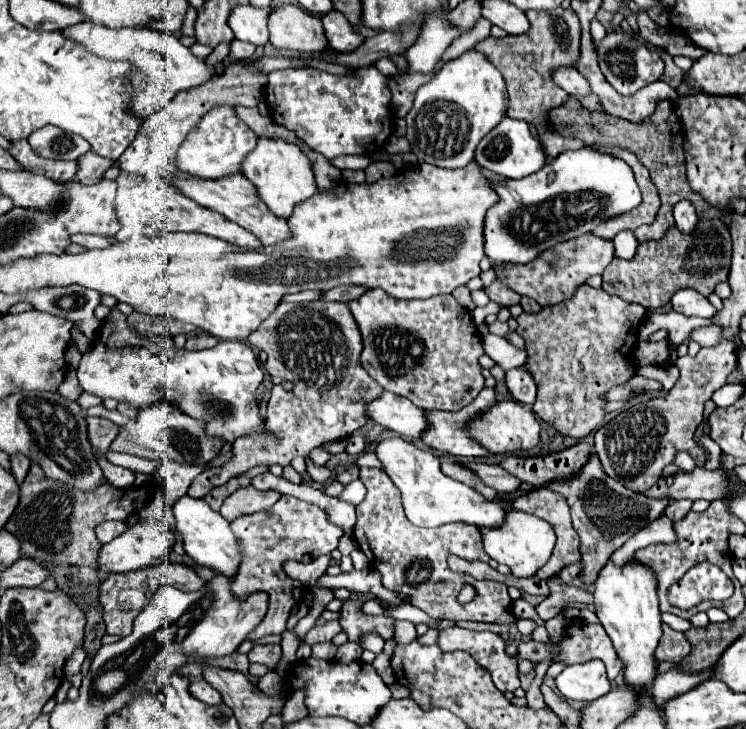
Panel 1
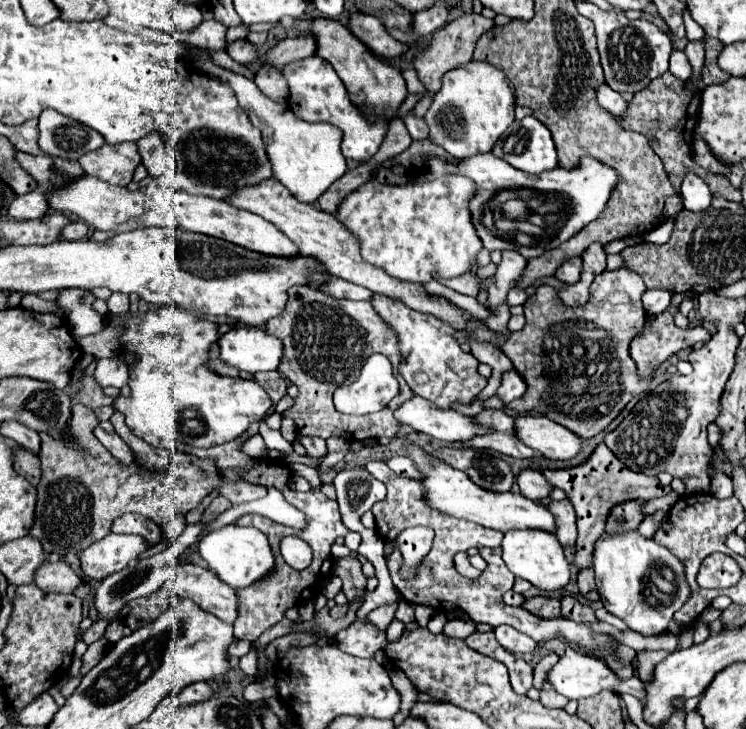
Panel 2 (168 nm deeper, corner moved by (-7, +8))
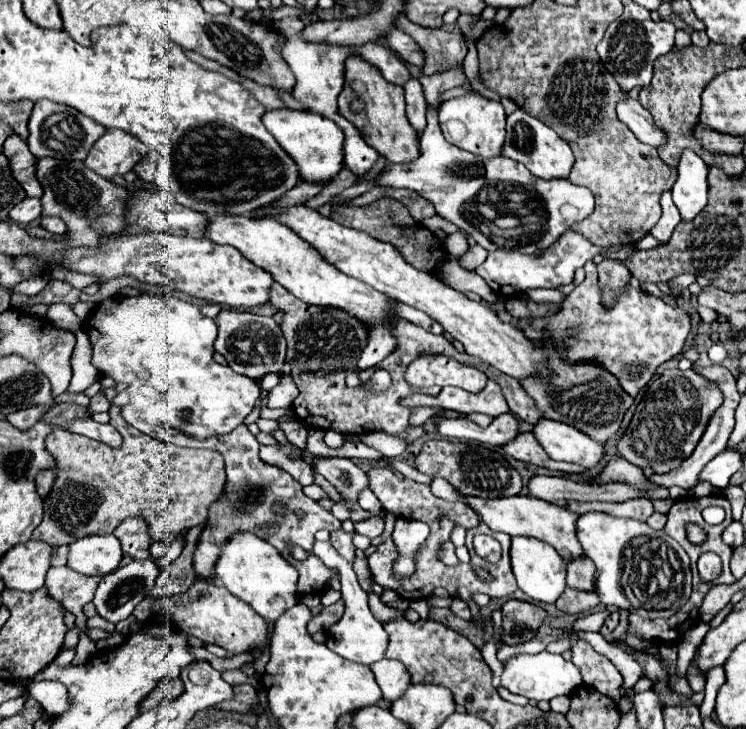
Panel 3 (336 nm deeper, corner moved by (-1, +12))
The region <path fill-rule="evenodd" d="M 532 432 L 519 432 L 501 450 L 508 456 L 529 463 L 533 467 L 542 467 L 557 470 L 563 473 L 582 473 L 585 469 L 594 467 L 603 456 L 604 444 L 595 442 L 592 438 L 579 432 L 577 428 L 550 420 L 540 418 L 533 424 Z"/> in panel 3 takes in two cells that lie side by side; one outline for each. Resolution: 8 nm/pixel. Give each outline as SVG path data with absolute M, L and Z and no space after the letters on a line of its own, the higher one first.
M540 418L533 424L532 435L544 448L546 454L552 457L554 461L564 461L580 465L584 469L594 467L603 456L604 444L595 442L592 438L585 436L584 432L579 432L577 428L558 422L557 420L550 420L549 418Z
M532 432L517 433L516 436L512 437L512 440L501 445L501 450L506 455L527 462L533 467L542 467L563 473L582 473L585 470L574 463L552 460L544 448L540 447Z

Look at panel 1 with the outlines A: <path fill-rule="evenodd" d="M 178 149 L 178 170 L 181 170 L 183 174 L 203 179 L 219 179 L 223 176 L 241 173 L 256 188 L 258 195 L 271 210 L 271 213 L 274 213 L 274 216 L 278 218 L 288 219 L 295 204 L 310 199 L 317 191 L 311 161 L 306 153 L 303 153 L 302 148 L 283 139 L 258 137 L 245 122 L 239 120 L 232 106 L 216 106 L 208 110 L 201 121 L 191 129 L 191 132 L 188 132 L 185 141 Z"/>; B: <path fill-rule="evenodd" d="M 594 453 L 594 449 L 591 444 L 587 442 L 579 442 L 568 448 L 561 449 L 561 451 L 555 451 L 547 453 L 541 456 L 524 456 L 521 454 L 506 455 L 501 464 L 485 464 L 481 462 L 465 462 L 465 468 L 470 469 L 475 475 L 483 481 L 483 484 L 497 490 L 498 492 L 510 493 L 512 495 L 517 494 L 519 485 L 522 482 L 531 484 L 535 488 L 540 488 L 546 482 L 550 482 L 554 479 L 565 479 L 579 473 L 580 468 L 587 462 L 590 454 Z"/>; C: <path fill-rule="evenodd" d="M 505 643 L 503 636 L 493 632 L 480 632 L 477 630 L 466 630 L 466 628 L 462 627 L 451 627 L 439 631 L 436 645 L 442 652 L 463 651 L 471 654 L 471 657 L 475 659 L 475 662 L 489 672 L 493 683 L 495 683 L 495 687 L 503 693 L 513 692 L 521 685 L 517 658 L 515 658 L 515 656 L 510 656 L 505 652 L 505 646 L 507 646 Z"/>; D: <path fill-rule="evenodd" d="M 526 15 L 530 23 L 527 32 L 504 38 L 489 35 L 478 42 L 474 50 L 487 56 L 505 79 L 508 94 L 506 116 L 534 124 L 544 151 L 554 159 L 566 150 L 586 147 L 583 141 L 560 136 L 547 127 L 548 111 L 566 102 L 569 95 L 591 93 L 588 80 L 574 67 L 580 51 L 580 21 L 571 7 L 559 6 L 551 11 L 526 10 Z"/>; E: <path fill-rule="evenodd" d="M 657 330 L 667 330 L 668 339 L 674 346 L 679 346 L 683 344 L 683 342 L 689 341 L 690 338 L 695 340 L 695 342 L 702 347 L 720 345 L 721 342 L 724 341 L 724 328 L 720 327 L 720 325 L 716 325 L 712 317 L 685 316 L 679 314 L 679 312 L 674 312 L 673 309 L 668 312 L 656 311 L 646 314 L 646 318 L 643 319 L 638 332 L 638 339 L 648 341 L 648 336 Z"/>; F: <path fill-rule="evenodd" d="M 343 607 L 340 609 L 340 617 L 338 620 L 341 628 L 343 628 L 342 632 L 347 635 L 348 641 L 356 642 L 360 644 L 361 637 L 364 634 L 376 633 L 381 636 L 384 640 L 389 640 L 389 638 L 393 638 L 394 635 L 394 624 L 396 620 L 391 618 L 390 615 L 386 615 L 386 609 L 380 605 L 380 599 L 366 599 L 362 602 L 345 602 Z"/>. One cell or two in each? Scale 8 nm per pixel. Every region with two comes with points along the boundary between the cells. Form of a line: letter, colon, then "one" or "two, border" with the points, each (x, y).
A: two, border (258, 137), (254, 147), (240, 163), (240, 172)
B: two, border (498, 465), (514, 475), (521, 483)
C: one
D: two, border (573, 66), (558, 66), (551, 73), (551, 78), (570, 94)
E: two, border (714, 323), (698, 327), (690, 335), (691, 337)
F: two, border (361, 602), (360, 608), (368, 615), (385, 615)

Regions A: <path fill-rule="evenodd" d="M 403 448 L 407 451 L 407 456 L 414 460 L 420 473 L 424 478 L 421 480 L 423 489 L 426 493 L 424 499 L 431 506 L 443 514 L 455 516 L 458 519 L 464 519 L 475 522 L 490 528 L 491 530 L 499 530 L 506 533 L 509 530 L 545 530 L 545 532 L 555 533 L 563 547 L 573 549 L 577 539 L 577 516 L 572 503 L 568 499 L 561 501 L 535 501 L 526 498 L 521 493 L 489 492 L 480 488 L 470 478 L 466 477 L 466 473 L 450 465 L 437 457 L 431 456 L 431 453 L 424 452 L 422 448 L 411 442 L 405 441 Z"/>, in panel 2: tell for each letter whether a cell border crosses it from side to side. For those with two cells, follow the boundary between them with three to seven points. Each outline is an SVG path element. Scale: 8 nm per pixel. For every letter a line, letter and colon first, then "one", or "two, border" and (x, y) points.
A: two, border (548, 502), (546, 506), (554, 516), (556, 523), (555, 532)

